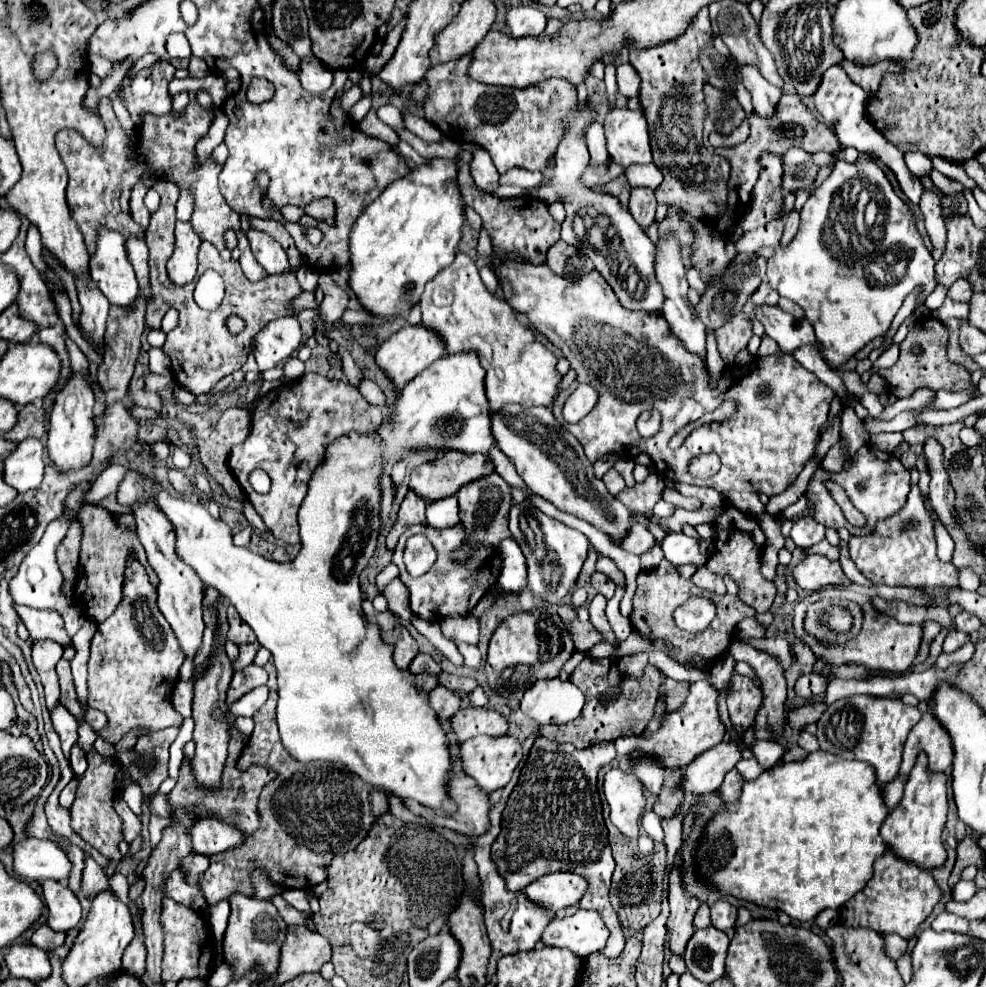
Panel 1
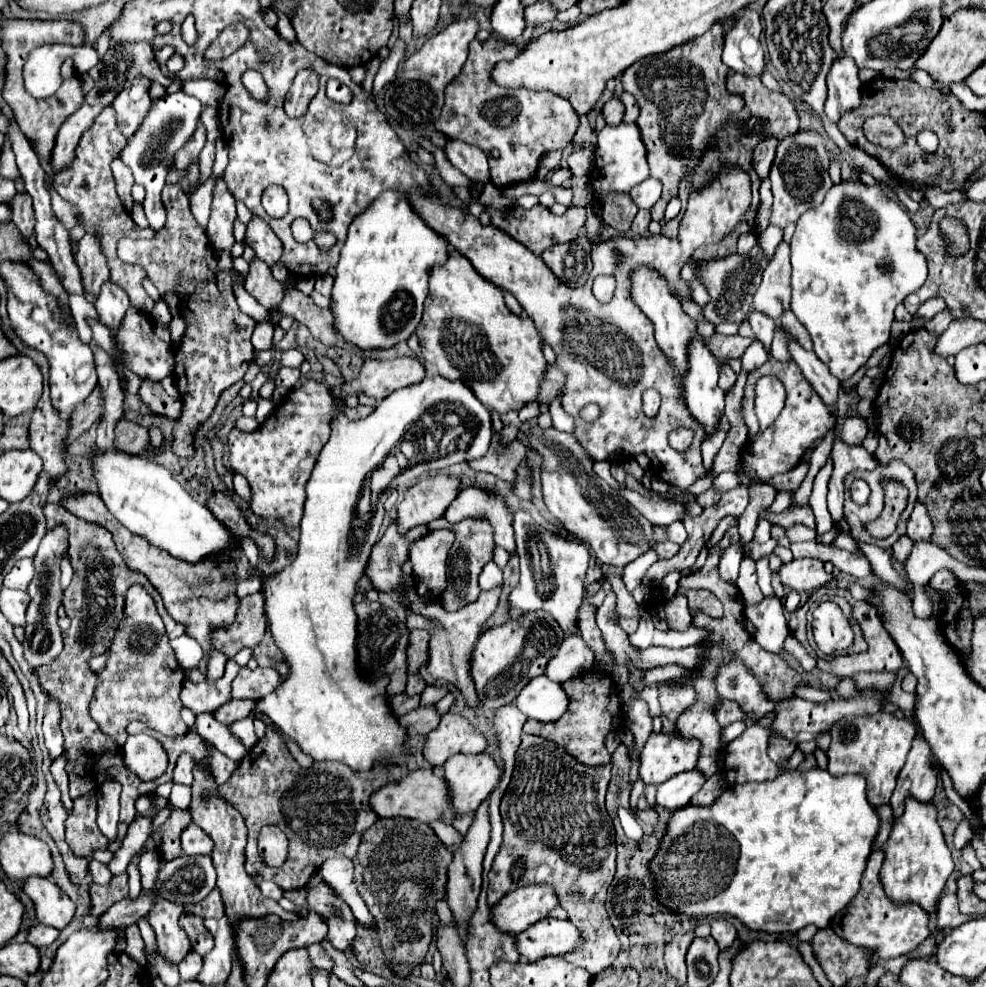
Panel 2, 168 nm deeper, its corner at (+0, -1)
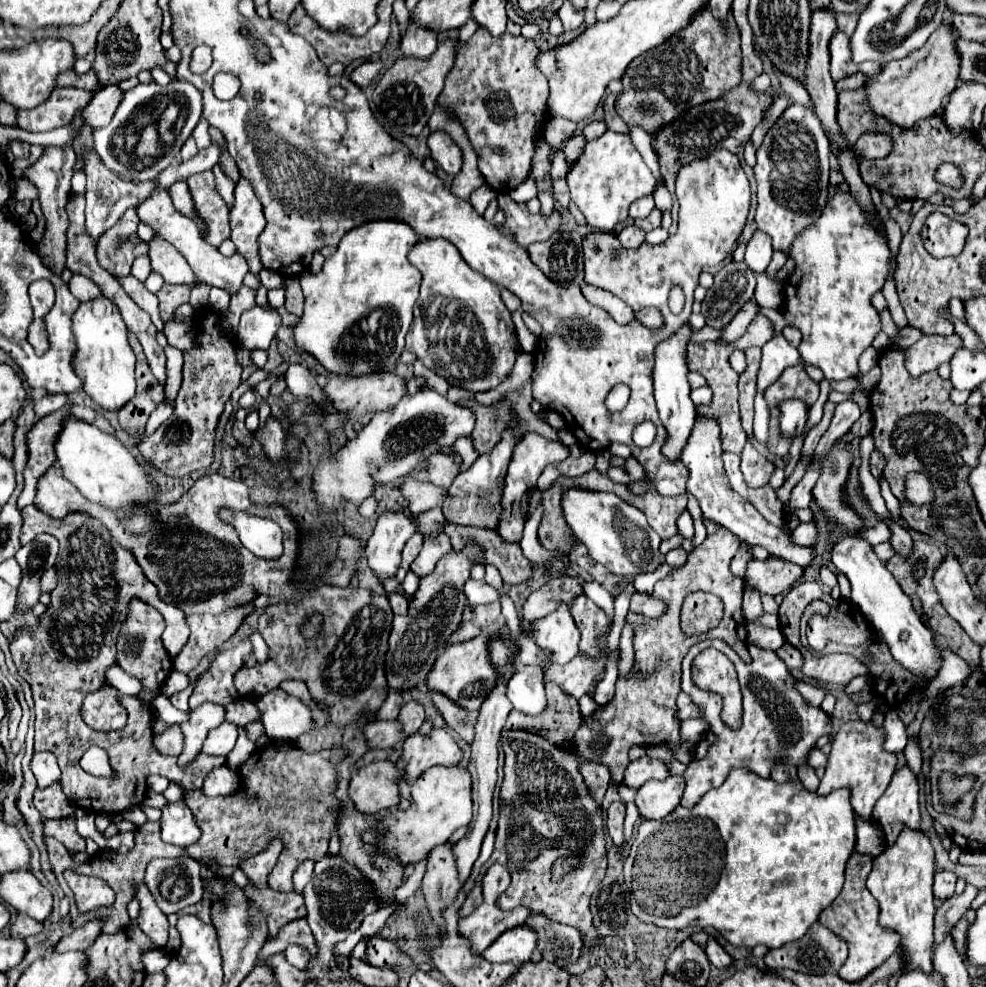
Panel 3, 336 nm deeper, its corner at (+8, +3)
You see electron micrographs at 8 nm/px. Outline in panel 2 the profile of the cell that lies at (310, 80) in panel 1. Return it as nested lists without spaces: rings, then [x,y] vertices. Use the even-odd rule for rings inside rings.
[[[278,13],[278,25],[276,25],[276,31],[278,31],[280,37],[282,37],[284,41],[288,41],[290,45],[296,43],[296,33],[294,33],[294,29],[292,29],[292,25],[290,25],[290,19],[288,19],[288,17],[282,17],[280,13]]]

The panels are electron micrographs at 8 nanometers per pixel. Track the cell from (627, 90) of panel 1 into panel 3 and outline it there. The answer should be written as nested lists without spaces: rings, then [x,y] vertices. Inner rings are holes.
[[[598,121],[598,123],[588,123],[588,125],[582,129],[582,135],[584,135],[586,141],[592,141],[592,139],[600,137],[604,131],[606,131],[604,121]]]

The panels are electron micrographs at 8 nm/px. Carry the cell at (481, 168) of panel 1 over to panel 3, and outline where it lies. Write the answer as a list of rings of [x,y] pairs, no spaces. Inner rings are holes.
[[[434,131],[428,137],[428,147],[430,147],[430,157],[450,175],[456,175],[462,167],[462,151],[458,145],[452,141],[450,135],[444,131]]]

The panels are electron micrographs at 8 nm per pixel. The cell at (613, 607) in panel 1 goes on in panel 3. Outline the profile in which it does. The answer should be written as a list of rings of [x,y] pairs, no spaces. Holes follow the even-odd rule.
[[[642,757],[642,759],[638,759],[626,767],[622,783],[626,787],[638,789],[650,779],[666,779],[666,777],[668,777],[668,767],[660,759]]]

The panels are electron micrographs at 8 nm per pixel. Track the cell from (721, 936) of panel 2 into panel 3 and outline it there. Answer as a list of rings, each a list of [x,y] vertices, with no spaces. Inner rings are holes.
[[[710,937],[710,941],[708,941],[706,955],[708,955],[710,963],[712,963],[716,969],[724,969],[724,967],[728,967],[728,965],[732,963],[732,957],[730,957],[730,955],[716,943],[716,939],[712,939],[712,937]]]

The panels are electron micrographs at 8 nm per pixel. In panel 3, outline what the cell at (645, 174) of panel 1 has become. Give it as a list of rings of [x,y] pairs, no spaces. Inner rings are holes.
[[[644,197],[642,201],[636,201],[632,207],[630,207],[630,217],[632,219],[644,219],[652,213],[654,209],[654,199],[652,197]]]

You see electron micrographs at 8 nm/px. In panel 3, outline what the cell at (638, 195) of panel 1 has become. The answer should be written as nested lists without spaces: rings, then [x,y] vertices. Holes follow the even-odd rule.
[[[628,225],[628,227],[624,227],[624,229],[618,233],[620,243],[622,243],[624,247],[630,247],[630,249],[640,247],[640,245],[644,243],[644,237],[646,237],[646,233],[644,233],[642,229],[638,229],[636,225]]]

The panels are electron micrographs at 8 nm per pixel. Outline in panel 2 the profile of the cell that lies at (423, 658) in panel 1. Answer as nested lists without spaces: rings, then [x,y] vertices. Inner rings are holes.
[[[408,673],[408,687],[406,687],[408,695],[422,693],[424,687],[426,687],[426,681],[424,681],[424,677],[420,673]]]

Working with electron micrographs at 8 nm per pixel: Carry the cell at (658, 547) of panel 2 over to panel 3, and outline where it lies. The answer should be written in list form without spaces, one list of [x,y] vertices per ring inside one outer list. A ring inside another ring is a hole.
[[[680,547],[680,549],[672,549],[668,555],[666,555],[666,563],[672,565],[672,567],[682,567],[686,565],[686,559],[688,559],[688,553]]]

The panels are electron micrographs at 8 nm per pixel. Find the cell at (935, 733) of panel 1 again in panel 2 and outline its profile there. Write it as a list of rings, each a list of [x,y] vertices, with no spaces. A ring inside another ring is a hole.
[[[918,735],[912,743],[906,765],[898,775],[898,785],[890,801],[894,807],[894,817],[902,815],[904,799],[908,795],[916,797],[918,801],[930,801],[934,797],[936,783],[938,783],[938,769],[934,767],[932,757],[934,753],[930,751],[930,745],[922,735]]]

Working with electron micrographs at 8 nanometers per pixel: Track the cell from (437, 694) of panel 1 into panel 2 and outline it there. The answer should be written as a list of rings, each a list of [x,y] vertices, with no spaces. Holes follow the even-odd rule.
[[[420,705],[416,709],[412,709],[410,713],[406,713],[404,717],[400,717],[402,725],[406,725],[410,729],[410,737],[420,735],[420,733],[430,733],[432,729],[438,727],[442,715],[436,711],[434,705]]]

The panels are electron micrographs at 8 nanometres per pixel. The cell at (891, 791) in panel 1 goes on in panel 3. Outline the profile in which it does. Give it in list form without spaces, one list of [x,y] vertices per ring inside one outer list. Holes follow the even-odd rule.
[[[856,817],[856,847],[854,851],[866,853],[866,855],[880,855],[886,849],[882,829],[874,821],[862,821]]]

